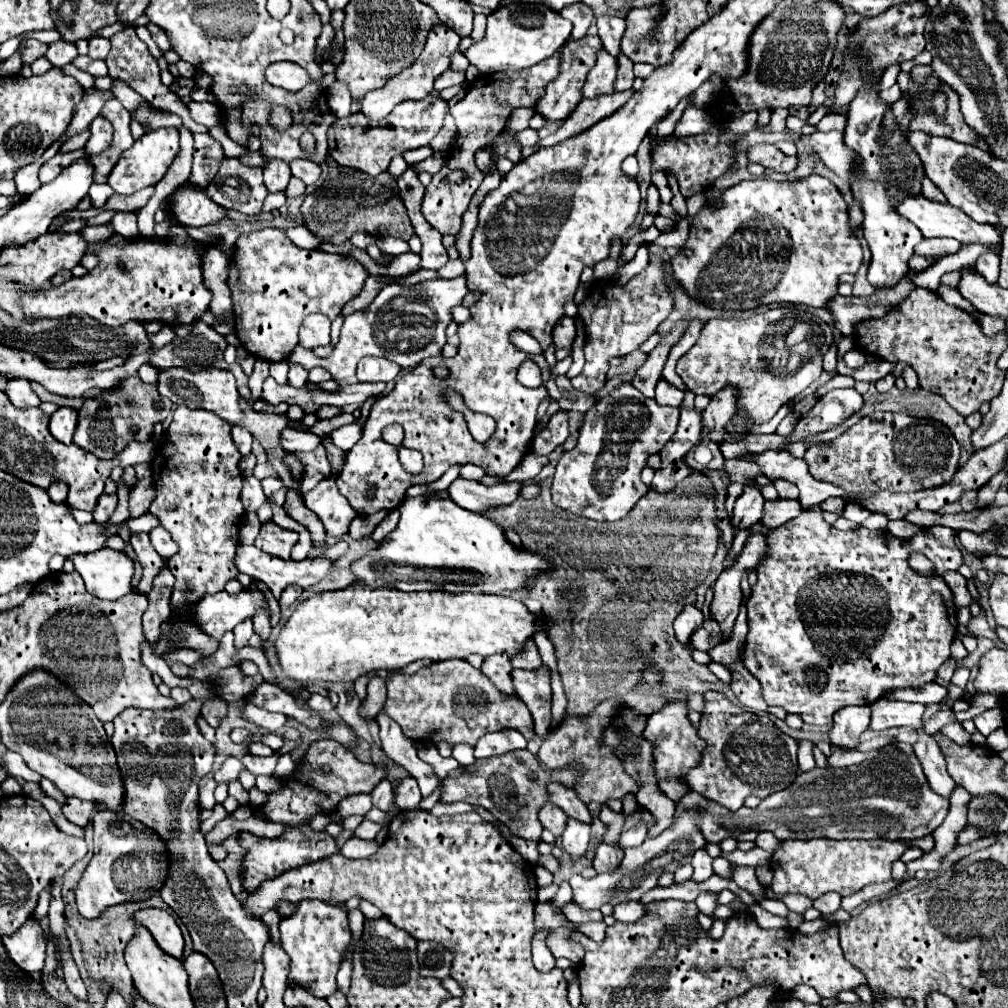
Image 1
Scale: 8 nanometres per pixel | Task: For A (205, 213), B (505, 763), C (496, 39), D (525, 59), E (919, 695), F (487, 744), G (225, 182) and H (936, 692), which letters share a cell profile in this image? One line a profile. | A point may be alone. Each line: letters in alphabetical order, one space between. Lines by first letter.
A
B
C D
E H
F
G

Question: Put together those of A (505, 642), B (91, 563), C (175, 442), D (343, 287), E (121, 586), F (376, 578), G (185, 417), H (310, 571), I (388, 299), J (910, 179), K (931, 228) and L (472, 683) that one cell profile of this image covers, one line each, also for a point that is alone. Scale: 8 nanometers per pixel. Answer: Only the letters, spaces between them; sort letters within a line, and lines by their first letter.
A
B E
C G
D
F
H
I
J
K
L

